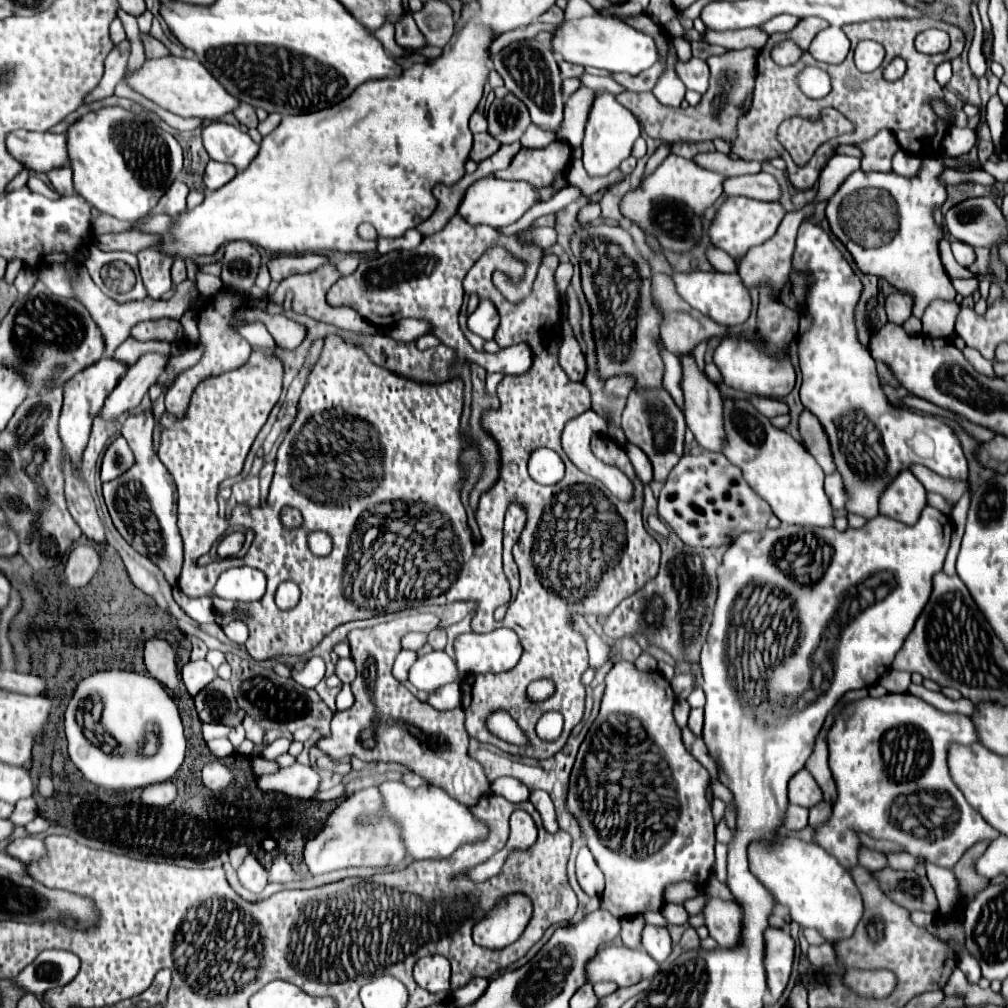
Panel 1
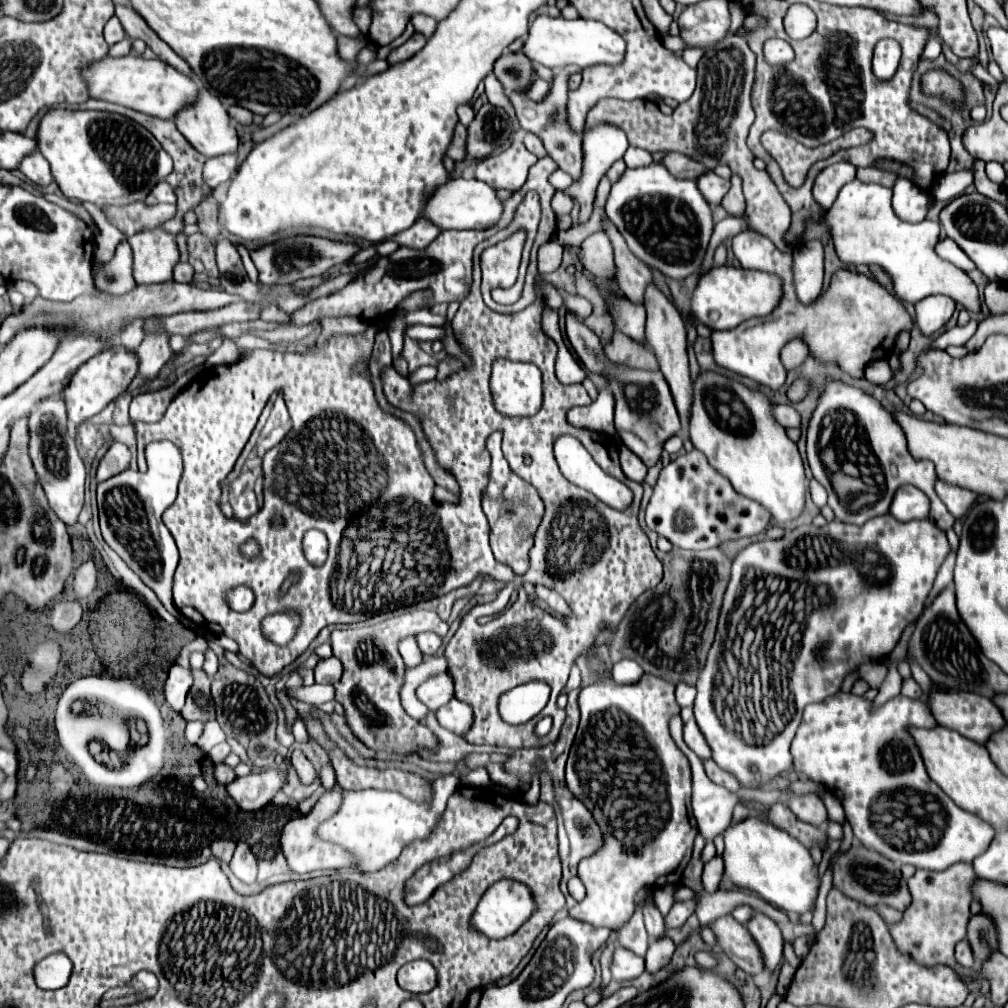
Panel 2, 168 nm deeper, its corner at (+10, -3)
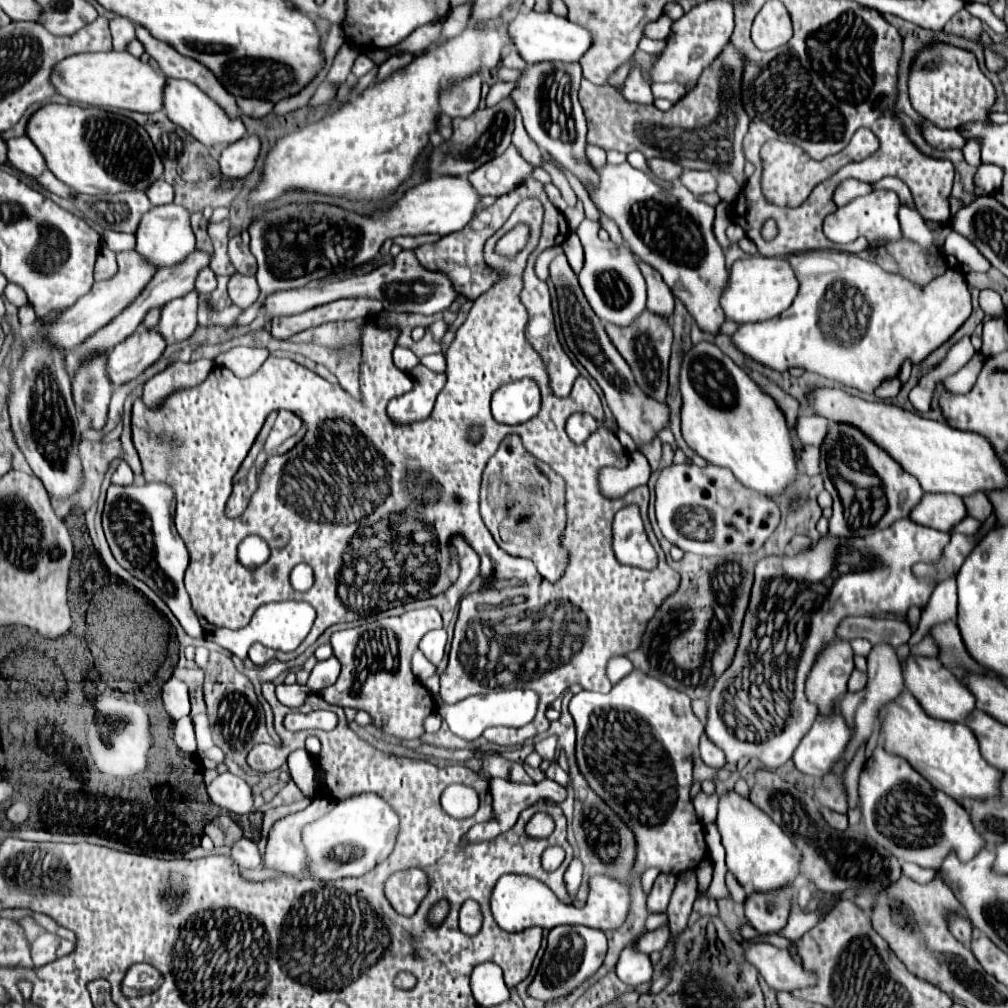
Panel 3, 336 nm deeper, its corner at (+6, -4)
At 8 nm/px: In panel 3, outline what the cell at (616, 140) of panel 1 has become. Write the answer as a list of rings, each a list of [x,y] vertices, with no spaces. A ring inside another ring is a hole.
[[[584,219],[576,229],[584,247],[584,269],[580,271],[578,281],[590,307],[602,321],[628,327],[646,309],[646,283],[636,261],[632,261],[632,253],[628,253],[628,249],[616,249],[612,241],[600,241],[598,229],[600,225],[592,219]]]

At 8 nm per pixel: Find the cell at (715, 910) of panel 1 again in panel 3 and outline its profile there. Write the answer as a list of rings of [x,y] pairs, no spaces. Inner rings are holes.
[[[752,941],[744,949],[744,957],[776,991],[792,991],[804,985],[812,985],[814,981],[812,973],[804,971],[802,965],[794,963],[790,951],[778,949],[766,941]]]

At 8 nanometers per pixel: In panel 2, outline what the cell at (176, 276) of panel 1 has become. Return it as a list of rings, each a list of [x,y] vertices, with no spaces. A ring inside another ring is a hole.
[[[180,262],[174,268],[174,282],[182,282],[182,284],[190,284],[194,278],[194,268],[188,262]]]

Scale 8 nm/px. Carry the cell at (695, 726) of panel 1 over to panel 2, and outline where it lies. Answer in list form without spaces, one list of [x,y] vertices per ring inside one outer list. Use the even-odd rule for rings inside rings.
[[[694,720],[684,724],[684,742],[700,760],[708,760],[712,756],[712,750],[708,748],[708,744],[706,744],[706,740],[704,740],[704,736]]]

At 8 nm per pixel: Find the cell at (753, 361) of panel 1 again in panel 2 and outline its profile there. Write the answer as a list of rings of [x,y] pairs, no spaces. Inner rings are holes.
[[[744,230],[740,234],[736,234],[732,238],[732,252],[736,256],[736,260],[744,266],[744,268],[756,268],[756,270],[764,270],[764,272],[776,272],[782,282],[784,282],[784,296],[780,302],[780,308],[776,308],[772,314],[764,316],[764,318],[750,318],[746,322],[742,322],[740,326],[732,328],[732,330],[714,330],[712,332],[712,352],[714,352],[714,360],[718,366],[724,366],[732,372],[738,372],[742,376],[748,376],[764,386],[770,388],[780,388],[786,380],[786,370],[780,362],[780,350],[784,344],[788,344],[794,338],[800,338],[808,348],[810,354],[822,362],[822,364],[834,364],[838,366],[842,372],[846,372],[852,378],[864,378],[864,368],[872,362],[872,360],[886,360],[894,348],[894,342],[898,338],[900,332],[910,332],[912,326],[916,324],[918,330],[924,336],[932,336],[934,332],[938,332],[940,328],[946,326],[946,322],[952,318],[954,310],[956,310],[956,302],[950,296],[926,296],[924,300],[920,300],[916,304],[916,316],[912,320],[912,316],[908,314],[908,310],[904,308],[904,304],[890,294],[886,288],[882,288],[874,278],[868,278],[856,270],[850,268],[840,268],[832,274],[830,286],[826,292],[822,292],[814,302],[810,304],[802,304],[794,292],[794,276],[792,276],[792,252],[780,252],[766,236],[760,236],[758,232],[752,230]]]

